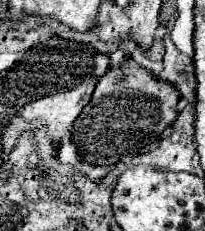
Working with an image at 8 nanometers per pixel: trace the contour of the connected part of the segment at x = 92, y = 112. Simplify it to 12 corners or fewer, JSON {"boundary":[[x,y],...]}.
{"boundary":[[133,58],[101,76],[71,136],[115,164],[177,120],[179,92]]}

